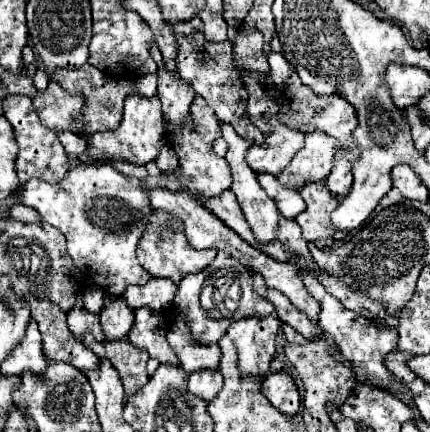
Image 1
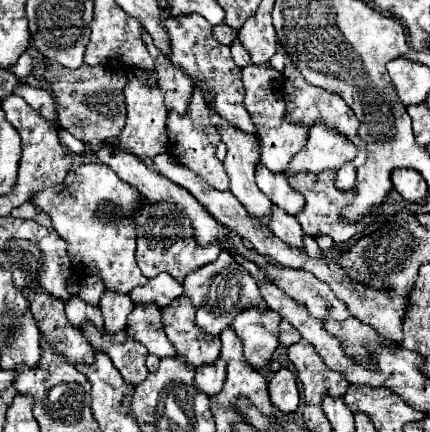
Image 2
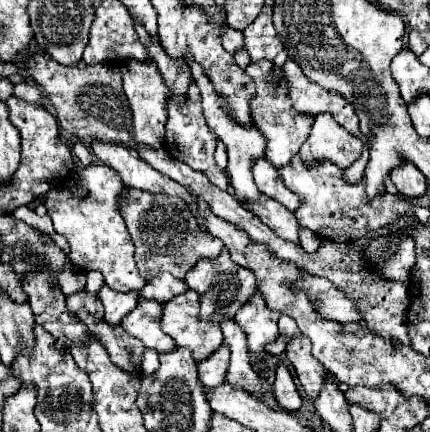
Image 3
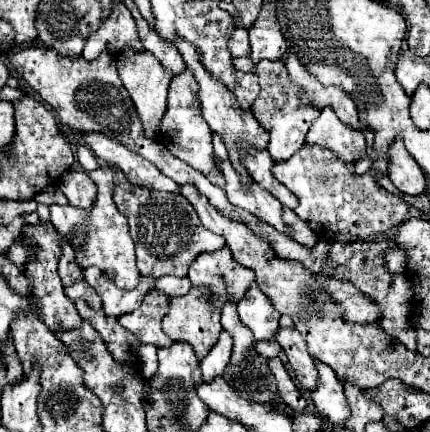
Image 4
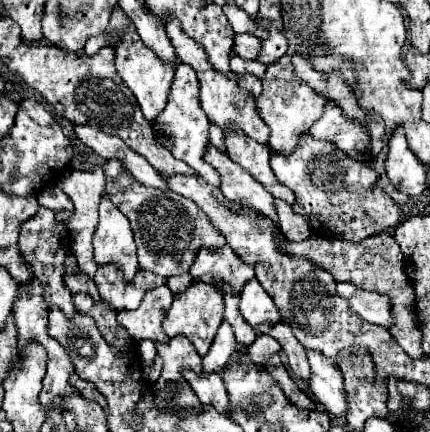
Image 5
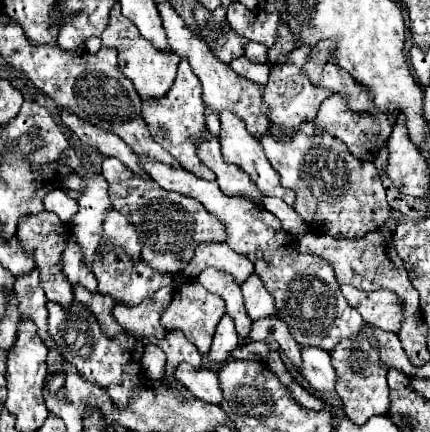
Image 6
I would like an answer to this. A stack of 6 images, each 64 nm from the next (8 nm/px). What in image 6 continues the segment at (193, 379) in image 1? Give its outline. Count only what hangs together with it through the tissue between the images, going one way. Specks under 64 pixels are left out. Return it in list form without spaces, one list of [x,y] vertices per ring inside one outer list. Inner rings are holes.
[[[224,314],[218,322],[216,334],[214,334],[214,342],[212,348],[208,352],[208,360],[212,366],[220,366],[230,358],[230,352],[238,346],[238,334],[234,328],[234,320]]]

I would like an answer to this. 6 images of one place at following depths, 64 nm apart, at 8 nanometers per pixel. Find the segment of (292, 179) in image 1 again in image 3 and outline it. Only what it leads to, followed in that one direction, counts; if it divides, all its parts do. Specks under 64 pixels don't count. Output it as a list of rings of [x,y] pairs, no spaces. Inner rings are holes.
[[[324,112],[316,116],[310,136],[300,148],[300,154],[308,164],[324,158],[338,164],[340,168],[348,168],[360,158],[362,148],[364,142],[358,136],[348,134],[348,130],[344,130],[332,116],[328,116],[328,112]]]

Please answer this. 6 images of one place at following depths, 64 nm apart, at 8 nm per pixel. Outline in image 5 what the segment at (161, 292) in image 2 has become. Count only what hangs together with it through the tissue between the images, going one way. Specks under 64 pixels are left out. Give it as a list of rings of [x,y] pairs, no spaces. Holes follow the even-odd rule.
[[[180,274],[180,276],[172,276],[172,278],[168,278],[168,288],[172,290],[172,294],[174,296],[178,296],[178,294],[182,294],[190,284],[192,284],[192,276],[190,274]]]

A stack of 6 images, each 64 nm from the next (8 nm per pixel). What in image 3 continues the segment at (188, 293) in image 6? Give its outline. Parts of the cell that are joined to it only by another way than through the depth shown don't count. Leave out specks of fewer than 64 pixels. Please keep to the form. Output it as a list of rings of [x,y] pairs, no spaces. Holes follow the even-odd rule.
[[[192,290],[164,304],[162,330],[176,346],[190,348],[196,362],[208,358],[222,344],[220,326],[200,320],[200,296]]]

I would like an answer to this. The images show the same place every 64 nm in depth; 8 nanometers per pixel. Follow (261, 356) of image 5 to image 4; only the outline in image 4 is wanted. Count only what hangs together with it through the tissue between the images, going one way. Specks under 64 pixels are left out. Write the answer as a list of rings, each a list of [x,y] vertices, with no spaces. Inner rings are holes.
[[[264,340],[260,344],[254,344],[254,350],[262,358],[274,358],[274,356],[280,354],[280,344],[276,340]]]

